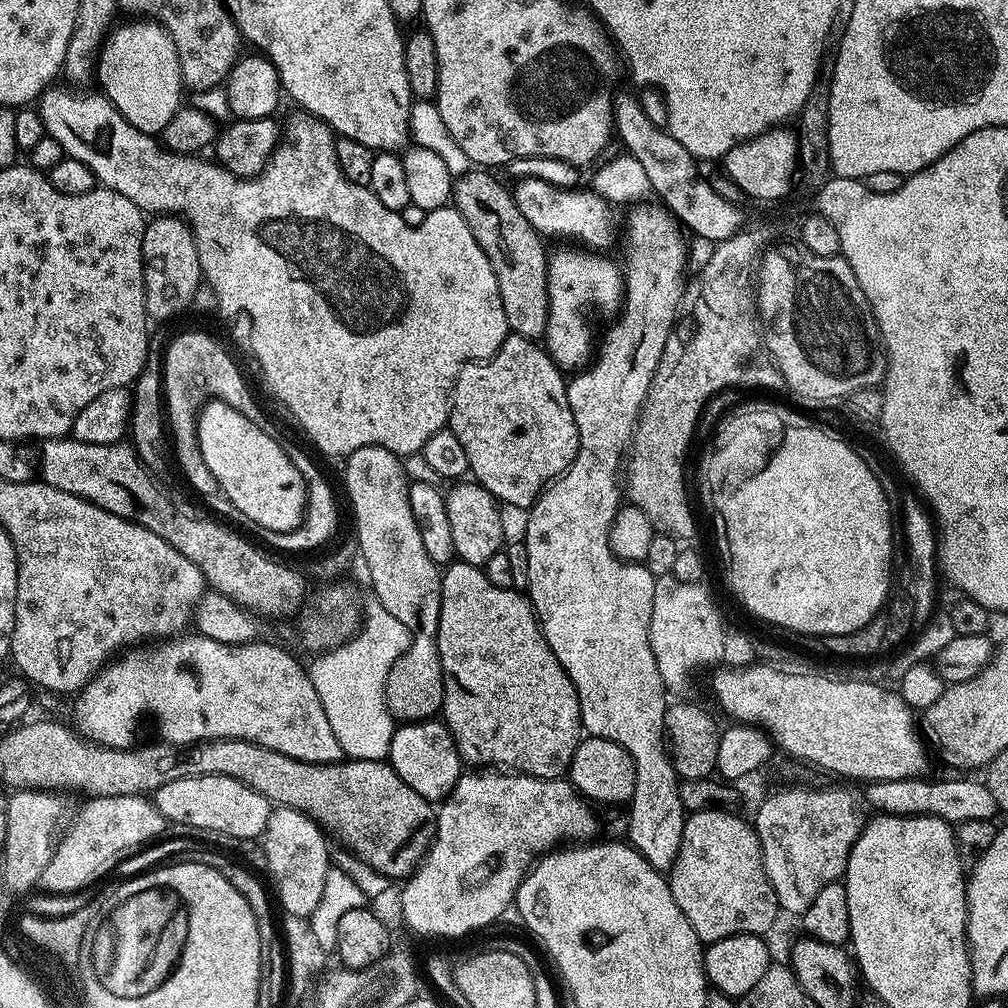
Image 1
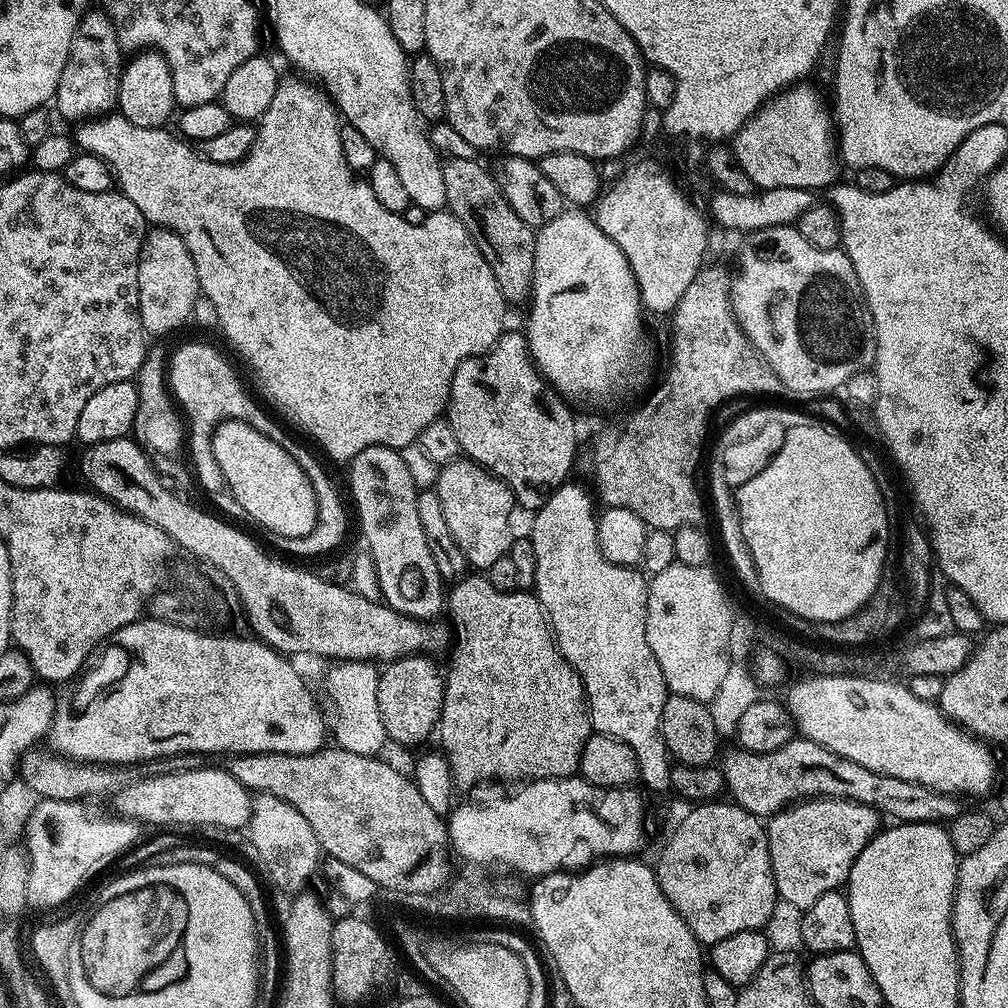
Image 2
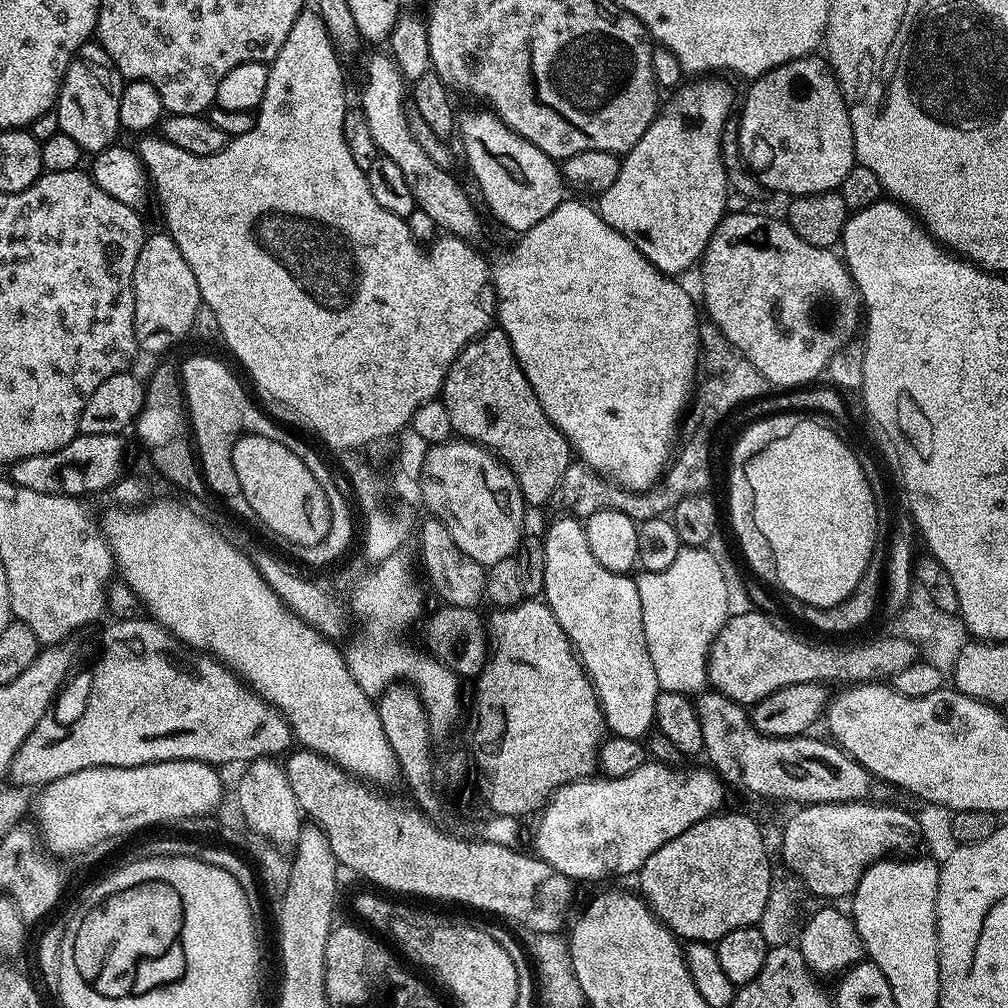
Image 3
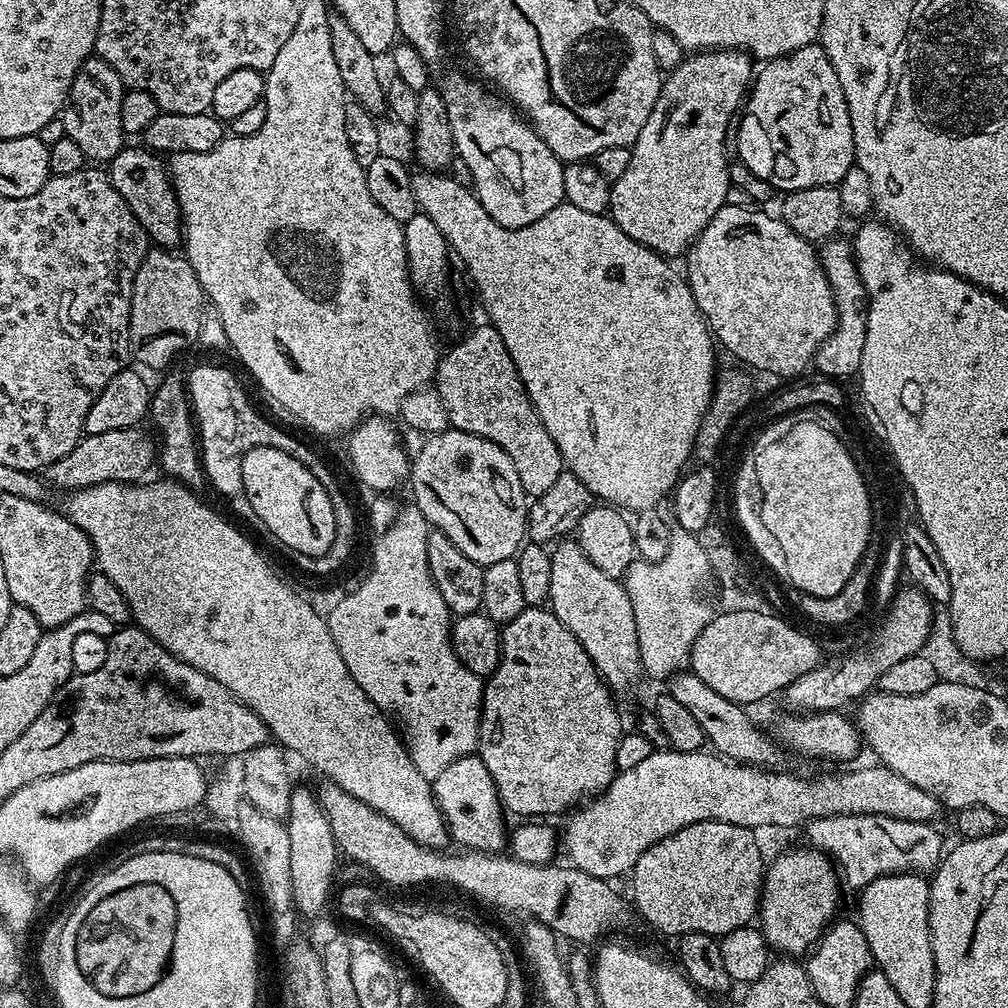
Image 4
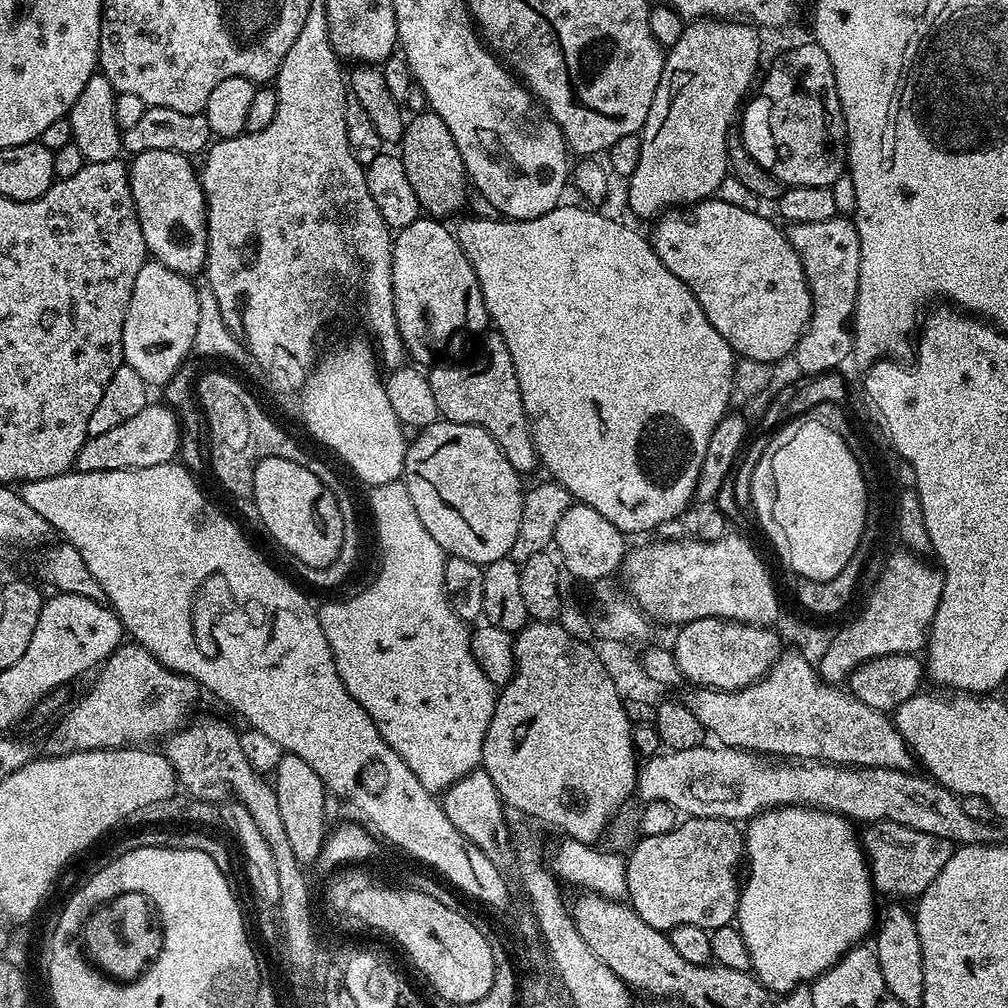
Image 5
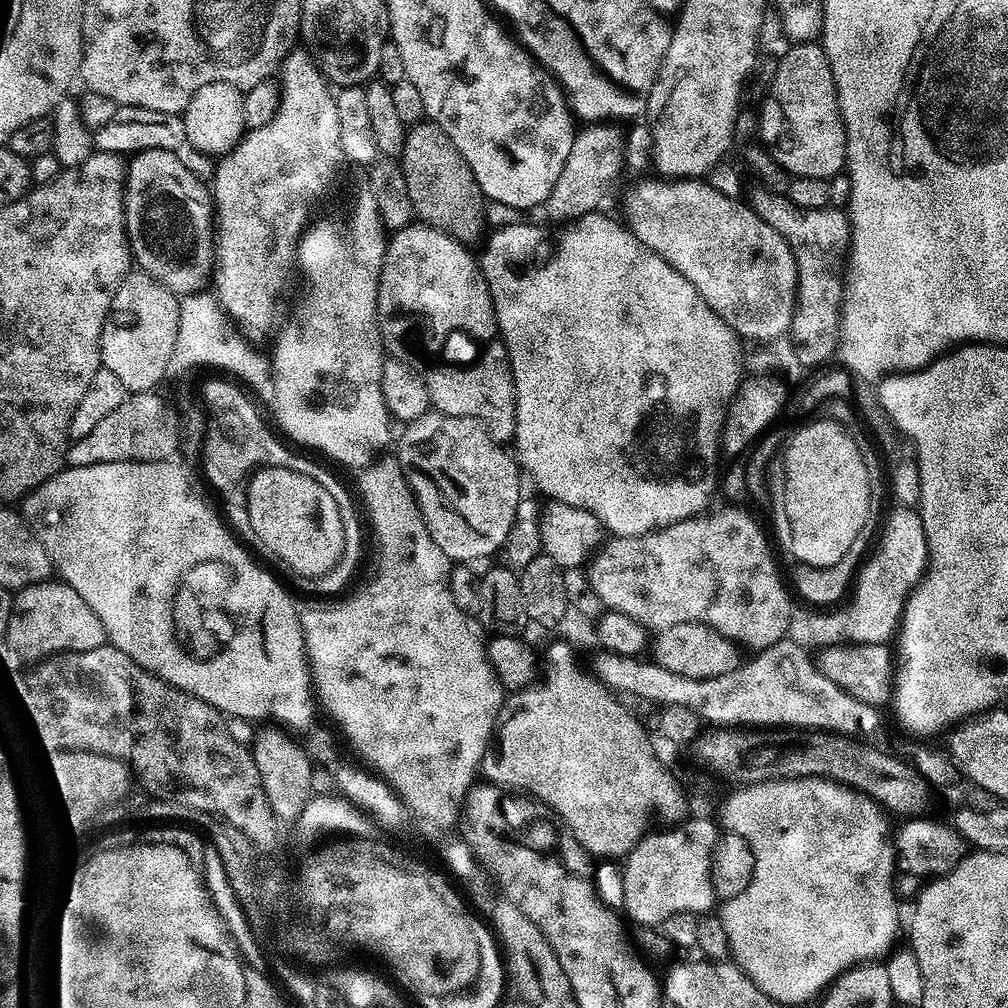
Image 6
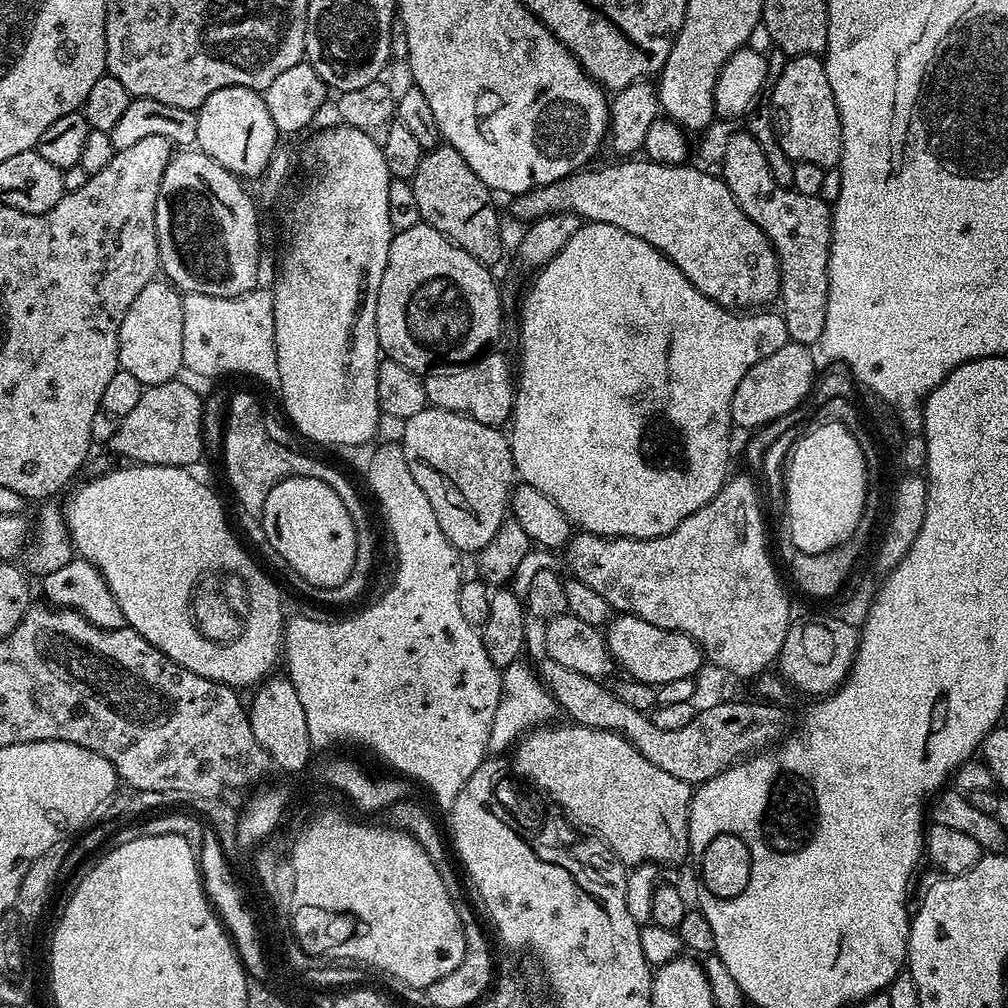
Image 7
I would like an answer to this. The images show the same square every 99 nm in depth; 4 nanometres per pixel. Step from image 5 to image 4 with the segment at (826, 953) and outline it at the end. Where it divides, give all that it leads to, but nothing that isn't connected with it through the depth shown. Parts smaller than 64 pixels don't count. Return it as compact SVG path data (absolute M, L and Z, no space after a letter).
M803 847L798 849L797 852L784 852L773 864L771 861L767 865L764 874L764 887L760 894L759 927L762 929L769 945L775 951L776 948L780 951L777 953L788 958L800 958L800 955L803 957L815 945L825 928L837 919L836 907L840 904L842 881L838 875L836 865L819 848Z

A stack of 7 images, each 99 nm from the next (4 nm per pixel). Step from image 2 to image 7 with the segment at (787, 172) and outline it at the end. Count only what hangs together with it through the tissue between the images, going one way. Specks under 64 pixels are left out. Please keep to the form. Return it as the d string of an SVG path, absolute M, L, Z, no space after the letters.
M819 55L793 56L787 63L772 88L772 100L770 99L778 142L784 153L795 163L814 162L814 166L825 170L835 168L840 163L840 155L844 149L842 122L838 118L834 90L830 90L830 78L826 78L823 59Z

